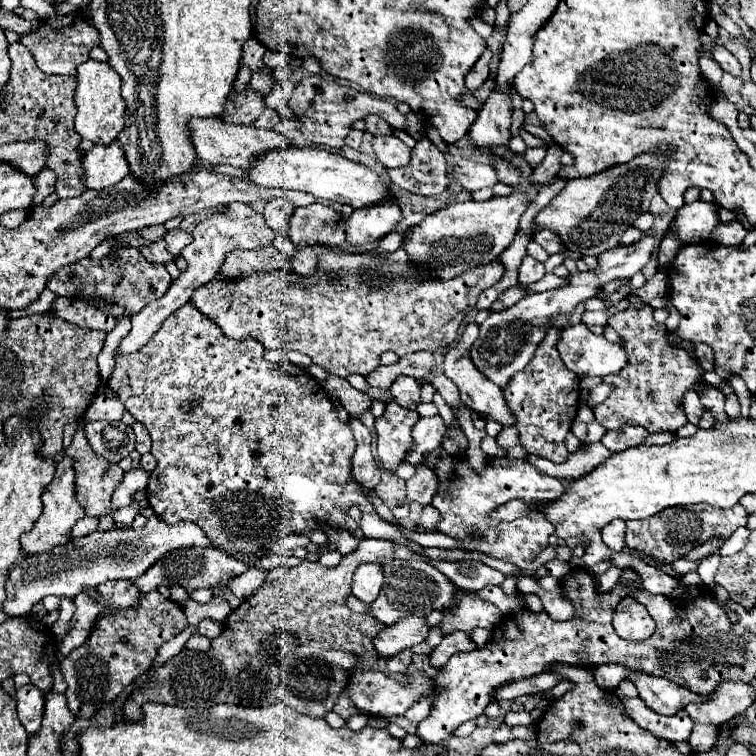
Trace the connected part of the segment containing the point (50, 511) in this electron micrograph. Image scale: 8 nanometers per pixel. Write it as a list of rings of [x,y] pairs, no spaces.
[[[63,457],[57,463],[55,479],[43,493],[43,513],[35,521],[35,527],[21,537],[21,551],[25,557],[31,557],[33,553],[51,551],[57,545],[65,545],[67,541],[71,541],[71,529],[73,529],[75,521],[85,517],[83,507],[75,501],[75,471],[71,465],[73,465],[71,457]]]

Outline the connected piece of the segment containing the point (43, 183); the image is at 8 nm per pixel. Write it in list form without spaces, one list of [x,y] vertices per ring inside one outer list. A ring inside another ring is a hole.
[[[47,167],[41,169],[39,175],[35,175],[35,187],[37,187],[37,193],[35,193],[35,197],[33,197],[33,205],[41,205],[43,199],[45,199],[47,195],[55,193],[55,181],[57,181],[55,173],[53,173],[51,169],[47,169]]]

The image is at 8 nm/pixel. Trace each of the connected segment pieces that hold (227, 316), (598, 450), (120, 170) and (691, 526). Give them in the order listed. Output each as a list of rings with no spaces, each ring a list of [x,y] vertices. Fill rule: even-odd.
[[[327,249],[319,257],[319,269],[313,277],[303,277],[293,271],[275,271],[275,273],[253,273],[233,283],[225,281],[211,281],[209,285],[201,287],[193,297],[191,303],[209,317],[227,337],[233,339],[257,339],[265,349],[291,349],[301,351],[311,357],[313,363],[321,365],[327,373],[347,379],[353,373],[367,375],[379,367],[379,359],[385,351],[393,351],[399,357],[429,349],[437,351],[449,347],[459,331],[461,321],[465,315],[475,309],[477,297],[481,291],[495,285],[501,275],[503,267],[493,261],[487,265],[473,267],[463,275],[451,281],[437,281],[425,279],[421,283],[413,283],[415,275],[423,275],[415,267],[407,263],[407,253],[397,249],[389,255],[349,255]],[[329,273],[337,273],[337,279],[327,279]]]
[[[593,443],[593,445],[587,445],[587,447],[581,447],[577,453],[573,453],[561,465],[555,465],[555,463],[551,463],[547,459],[537,457],[537,455],[529,455],[527,461],[535,463],[537,469],[541,469],[543,473],[549,473],[549,475],[553,475],[557,479],[579,479],[579,477],[591,473],[609,455],[611,455],[611,451],[607,447],[603,447],[601,443]]]
[[[119,141],[91,147],[83,155],[81,165],[85,169],[85,187],[95,191],[111,187],[129,175],[129,163]]]
[[[693,505],[689,509],[671,507],[671,509],[665,509],[663,513],[657,513],[655,517],[627,521],[625,545],[629,549],[635,549],[635,551],[655,559],[659,565],[671,565],[673,561],[687,555],[691,549],[695,549],[715,537],[729,539],[735,529],[747,525],[747,517],[749,517],[749,513],[741,505],[731,507],[731,509],[717,509],[711,505]],[[735,509],[739,509],[739,513],[735,513]]]

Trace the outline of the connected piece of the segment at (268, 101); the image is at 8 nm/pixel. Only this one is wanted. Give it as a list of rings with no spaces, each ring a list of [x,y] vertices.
[[[283,81],[283,83],[277,83],[271,93],[265,97],[265,105],[271,107],[271,109],[279,109],[281,105],[285,105],[293,93],[295,85],[291,81]]]

